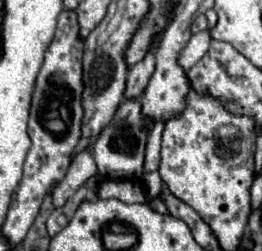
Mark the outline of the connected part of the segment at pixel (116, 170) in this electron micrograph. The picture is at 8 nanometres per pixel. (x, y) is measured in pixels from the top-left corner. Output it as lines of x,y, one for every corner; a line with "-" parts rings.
136,99
124,101
114,119
110,121
110,125
100,133
100,137
96,139
92,153
94,153
94,161
98,165
98,173
104,179
128,179
128,177
140,177
144,173
144,149
146,149
146,139
148,133
144,133
144,125
150,123
142,117
140,111
140,103

